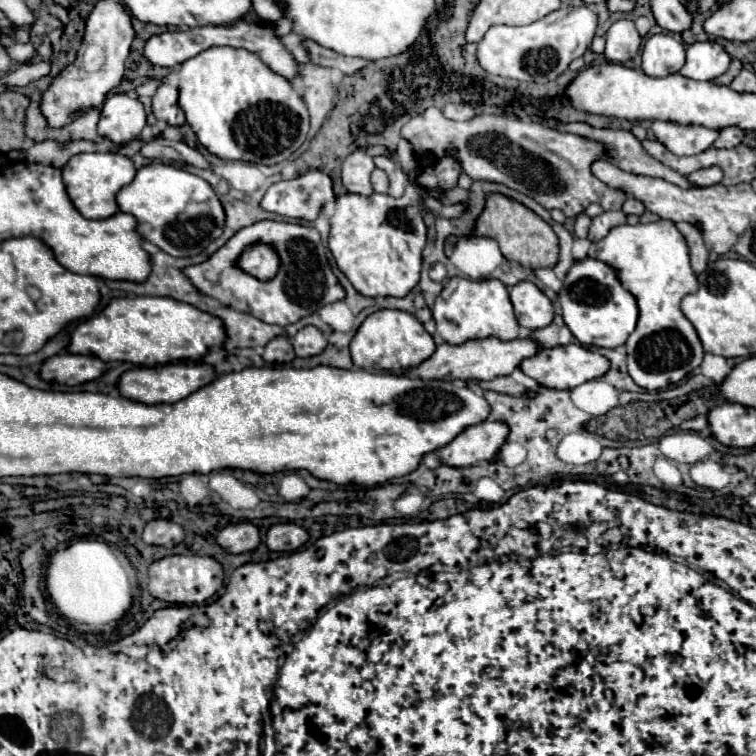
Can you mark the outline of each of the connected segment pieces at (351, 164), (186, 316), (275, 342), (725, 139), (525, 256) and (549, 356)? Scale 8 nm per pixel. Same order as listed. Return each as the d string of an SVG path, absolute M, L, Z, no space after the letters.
M357 148L353 154L347 156L347 160L343 162L343 186L349 192L355 194L363 194L363 196L371 196L371 182L369 176L375 170L375 162L371 156L367 156L367 152L363 148Z
M115 298L105 306L105 314L95 314L77 324L67 352L95 356L103 362L119 360L137 366L157 366L179 362L183 358L199 360L209 346L221 344L221 334L225 334L225 330L221 330L217 318L175 298Z
M277 336L265 346L263 358L269 364L285 364L285 362L291 362L295 358L295 350L287 338Z
M727 126L727 128L723 128L719 132L719 138L717 138L717 142L713 146L715 148L735 148L735 146L739 146L743 142L743 136L745 136L745 132L741 128Z
M497 192L487 194L485 208L475 220L473 234L497 238L503 256L507 260L519 262L525 268L535 270L535 268L543 268L543 266L551 268L551 266L557 264L559 246L557 246L557 234L553 232L553 228L545 220L541 220L533 210L529 210L521 202L511 200L503 194L497 194Z
M567 344L567 346L555 346L555 348L543 348L533 358L527 358L519 366L529 378L537 380L545 388L553 390L571 390L587 380L595 380L609 370L609 360L597 352L591 352L583 348L581 344Z

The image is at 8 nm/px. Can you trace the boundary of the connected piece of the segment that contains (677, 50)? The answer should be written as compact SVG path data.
M653 34L643 46L643 72L669 76L685 66L685 44L671 34Z

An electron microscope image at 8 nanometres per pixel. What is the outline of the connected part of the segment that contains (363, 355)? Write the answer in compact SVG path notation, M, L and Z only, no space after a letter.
M379 310L359 326L353 342L351 354L359 368L379 368L379 370L411 370L433 356L437 350L431 334L423 324L409 312L403 310Z

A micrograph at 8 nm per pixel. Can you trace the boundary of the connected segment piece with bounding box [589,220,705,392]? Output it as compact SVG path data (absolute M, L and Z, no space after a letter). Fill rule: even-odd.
M659 220L653 224L617 226L603 240L591 244L589 256L613 266L621 284L637 300L637 328L625 342L627 366L635 384L647 392L659 392L681 382L703 362L705 352L693 324L679 308L681 298L695 292L699 286L695 272L689 266L685 238L681 238L675 224Z

